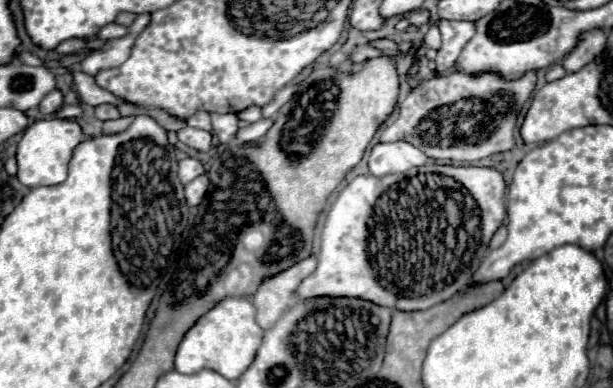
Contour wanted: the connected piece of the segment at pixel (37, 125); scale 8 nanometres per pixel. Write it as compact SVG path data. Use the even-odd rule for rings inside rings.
M49 118L33 122L17 144L17 178L21 184L35 188L35 186L53 186L61 184L67 178L67 164L71 160L73 148L83 140L83 132L77 122L63 120L63 118Z

